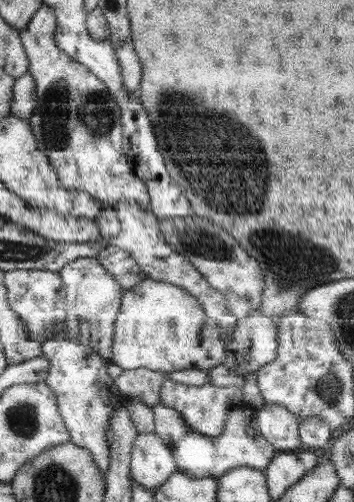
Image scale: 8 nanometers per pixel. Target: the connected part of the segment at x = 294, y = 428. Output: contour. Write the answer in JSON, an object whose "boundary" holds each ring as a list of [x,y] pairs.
{"boundary":[[[265,403],[258,409],[259,431],[279,451],[291,451],[301,448],[301,419],[286,406],[277,403]]]}

